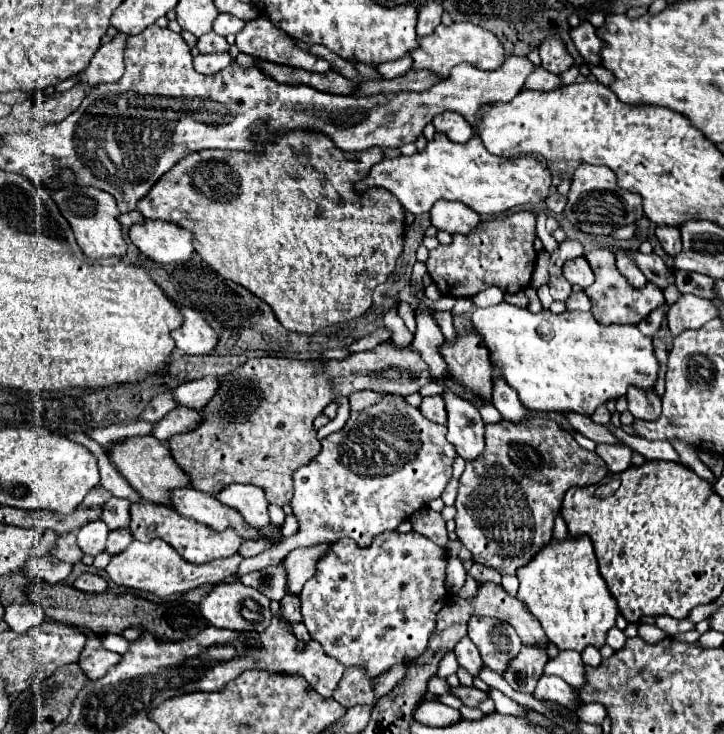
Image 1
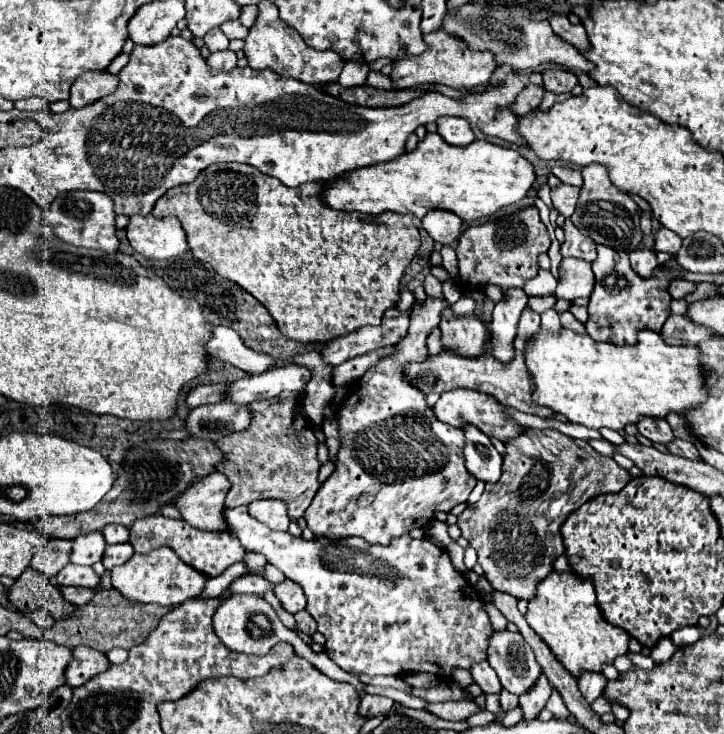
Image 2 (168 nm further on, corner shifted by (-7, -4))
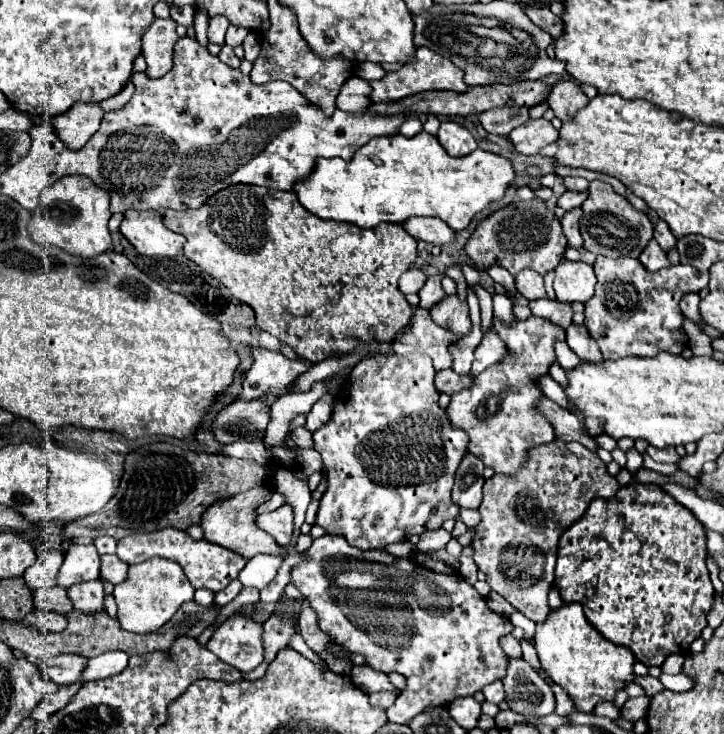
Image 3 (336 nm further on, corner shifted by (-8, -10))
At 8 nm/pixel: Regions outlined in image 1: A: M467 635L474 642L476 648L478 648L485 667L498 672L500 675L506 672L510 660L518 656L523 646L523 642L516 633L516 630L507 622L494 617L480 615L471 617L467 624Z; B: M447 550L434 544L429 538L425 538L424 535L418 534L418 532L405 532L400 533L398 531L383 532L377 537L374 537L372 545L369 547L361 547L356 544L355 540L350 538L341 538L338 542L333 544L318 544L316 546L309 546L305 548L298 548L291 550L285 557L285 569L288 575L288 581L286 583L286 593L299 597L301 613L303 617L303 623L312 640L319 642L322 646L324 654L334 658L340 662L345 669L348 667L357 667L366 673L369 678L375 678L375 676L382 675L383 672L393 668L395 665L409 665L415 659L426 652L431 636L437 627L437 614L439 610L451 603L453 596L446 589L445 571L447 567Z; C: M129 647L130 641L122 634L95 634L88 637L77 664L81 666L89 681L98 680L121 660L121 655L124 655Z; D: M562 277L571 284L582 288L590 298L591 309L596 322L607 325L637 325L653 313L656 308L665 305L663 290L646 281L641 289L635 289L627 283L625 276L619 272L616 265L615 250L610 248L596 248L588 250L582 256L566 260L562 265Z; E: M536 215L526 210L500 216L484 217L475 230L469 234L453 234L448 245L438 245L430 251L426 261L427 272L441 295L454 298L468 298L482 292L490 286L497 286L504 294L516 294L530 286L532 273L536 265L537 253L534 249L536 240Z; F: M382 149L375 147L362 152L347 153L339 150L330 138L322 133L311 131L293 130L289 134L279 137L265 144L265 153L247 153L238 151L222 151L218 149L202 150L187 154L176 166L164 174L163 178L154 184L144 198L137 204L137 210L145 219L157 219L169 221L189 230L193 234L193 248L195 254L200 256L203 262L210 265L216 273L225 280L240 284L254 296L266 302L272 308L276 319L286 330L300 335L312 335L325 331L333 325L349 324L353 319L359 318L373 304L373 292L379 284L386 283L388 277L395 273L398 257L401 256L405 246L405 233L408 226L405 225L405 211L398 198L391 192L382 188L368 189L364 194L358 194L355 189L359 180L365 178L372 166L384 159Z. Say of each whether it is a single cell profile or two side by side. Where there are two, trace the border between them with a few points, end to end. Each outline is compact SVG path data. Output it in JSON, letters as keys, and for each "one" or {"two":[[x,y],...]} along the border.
{"A":"one","B":{"two":[[329,545],[317,560],[314,573],[301,587],[299,596]]},"C":{"two":[[100,636],[100,642],[107,649],[120,655]]},"D":{"two":[[583,254],[594,278],[582,290]]},"E":"one","F":"one"}

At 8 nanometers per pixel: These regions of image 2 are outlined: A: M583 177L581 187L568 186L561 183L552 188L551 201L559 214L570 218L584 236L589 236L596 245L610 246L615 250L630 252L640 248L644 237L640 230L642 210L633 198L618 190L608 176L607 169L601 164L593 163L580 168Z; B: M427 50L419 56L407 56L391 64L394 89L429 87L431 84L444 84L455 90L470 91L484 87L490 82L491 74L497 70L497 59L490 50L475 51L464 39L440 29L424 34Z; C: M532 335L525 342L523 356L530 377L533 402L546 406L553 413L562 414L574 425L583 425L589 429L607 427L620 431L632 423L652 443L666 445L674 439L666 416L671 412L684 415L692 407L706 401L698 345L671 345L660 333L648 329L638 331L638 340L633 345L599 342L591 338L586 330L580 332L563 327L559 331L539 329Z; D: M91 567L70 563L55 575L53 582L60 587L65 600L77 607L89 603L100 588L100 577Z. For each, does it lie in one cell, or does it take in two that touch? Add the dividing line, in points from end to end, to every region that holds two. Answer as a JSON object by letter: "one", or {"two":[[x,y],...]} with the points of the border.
{"A":{"two":[[580,187],[575,209],[570,217]]},"B":"one","C":{"two":[[664,418],[642,416],[636,424]]},"D":{"two":[[60,587],[78,585],[95,589]]}}

